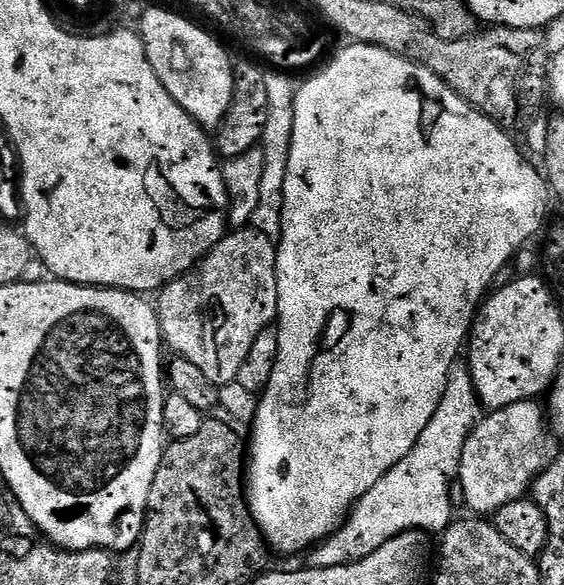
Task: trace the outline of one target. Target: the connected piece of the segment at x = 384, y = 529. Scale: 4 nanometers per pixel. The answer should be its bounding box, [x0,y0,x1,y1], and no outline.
[309,362,483,568]

